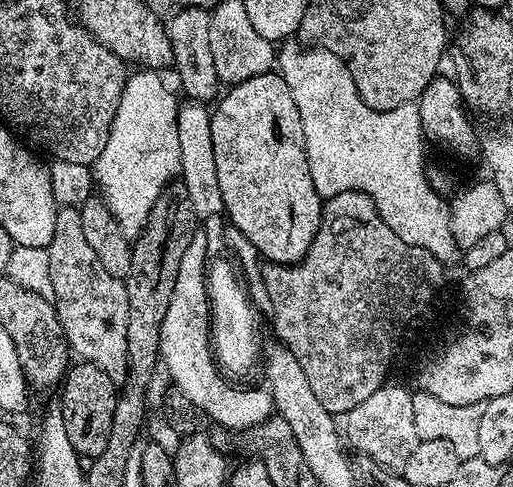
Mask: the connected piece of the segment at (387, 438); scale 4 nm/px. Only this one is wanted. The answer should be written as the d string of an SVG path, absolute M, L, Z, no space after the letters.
M380 386L378 392L374 392L374 396L362 400L358 408L343 415L342 434L347 445L353 451L356 449L358 453L366 454L380 466L402 468L406 460L410 460L410 452L414 452L416 445L421 442L414 428L412 395L413 391L404 386Z

